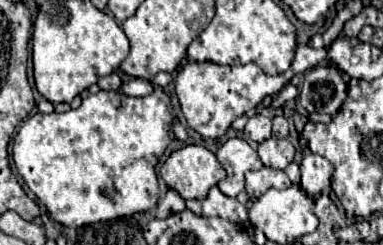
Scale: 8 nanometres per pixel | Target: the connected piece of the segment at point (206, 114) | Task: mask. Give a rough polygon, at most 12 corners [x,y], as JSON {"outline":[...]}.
{"outline":[[299,45],[293,67],[269,77],[255,63],[189,61],[175,93],[187,125],[223,137],[235,119],[323,63]]}

